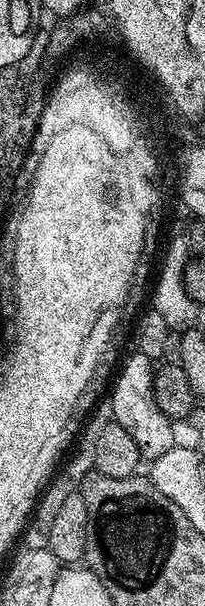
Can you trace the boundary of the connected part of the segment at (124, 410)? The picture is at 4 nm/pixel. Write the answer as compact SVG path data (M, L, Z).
M136 351L130 353L130 357L125 361L125 366L121 369L121 374L117 377L117 382L113 385L113 413L111 413L111 417L112 420L119 423L119 427L123 427L123 431L127 431L127 435L131 435L131 439L135 439L135 447L139 447L142 458L151 463L159 455L173 449L175 444L173 429L175 429L175 425L167 415L163 415L163 411L159 411L159 406L155 403L155 395L153 394L154 362L142 353Z

